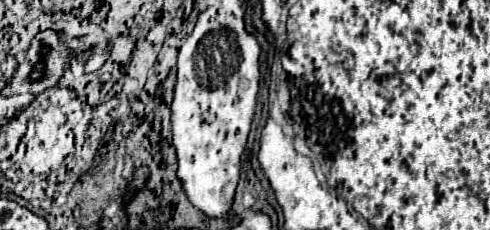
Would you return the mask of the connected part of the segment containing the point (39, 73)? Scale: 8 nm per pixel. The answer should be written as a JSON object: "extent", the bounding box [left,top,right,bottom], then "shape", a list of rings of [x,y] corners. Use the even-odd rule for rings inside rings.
{"extent":[30,45,48,81],"shape":[[[42,45],[40,61],[32,67],[32,71],[30,71],[30,81],[42,81],[42,79],[46,77],[46,55],[48,55],[48,47]]]}

